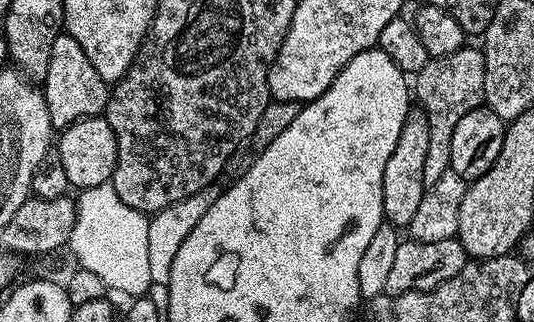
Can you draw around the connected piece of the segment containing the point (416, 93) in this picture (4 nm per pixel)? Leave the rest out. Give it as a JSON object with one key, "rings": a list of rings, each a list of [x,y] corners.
{"rings":[[[464,46],[453,54],[428,59],[423,69],[413,76],[413,96],[418,107],[429,118],[429,151],[425,154],[425,182],[437,182],[451,166],[453,130],[469,110],[484,103],[485,58],[478,47]]]}

